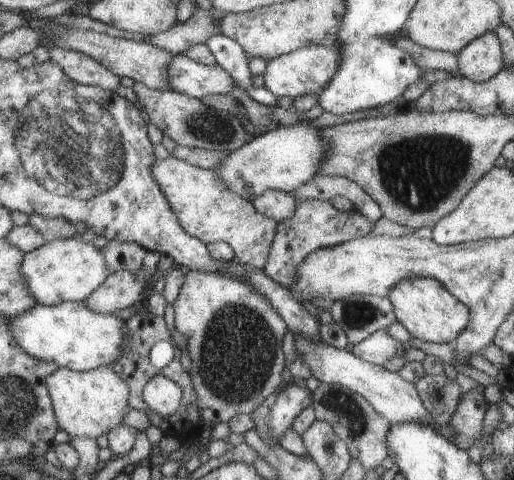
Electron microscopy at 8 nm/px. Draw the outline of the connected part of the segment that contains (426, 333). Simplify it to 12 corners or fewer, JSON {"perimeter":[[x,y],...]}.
{"perimeter":[[435,277],[399,280],[387,298],[412,337],[453,344],[470,308]]}

